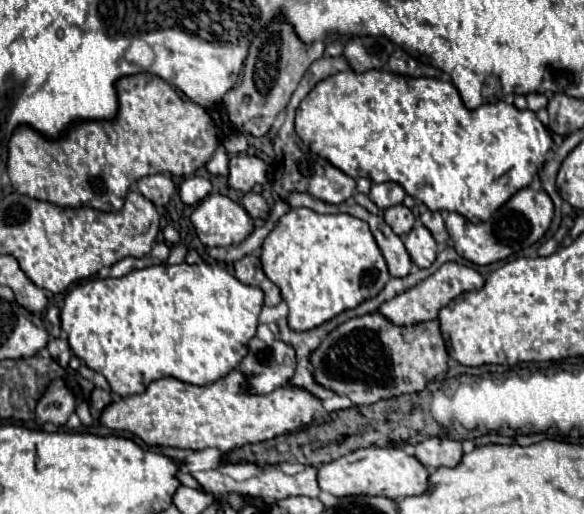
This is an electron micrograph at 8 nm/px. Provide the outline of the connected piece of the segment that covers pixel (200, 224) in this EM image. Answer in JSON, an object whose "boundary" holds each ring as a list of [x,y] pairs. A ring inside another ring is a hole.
{"boundary":[[[226,195],[202,199],[192,213],[192,223],[204,247],[240,245],[254,231],[254,219],[248,211]],[[218,201],[222,201],[220,207]]]}

